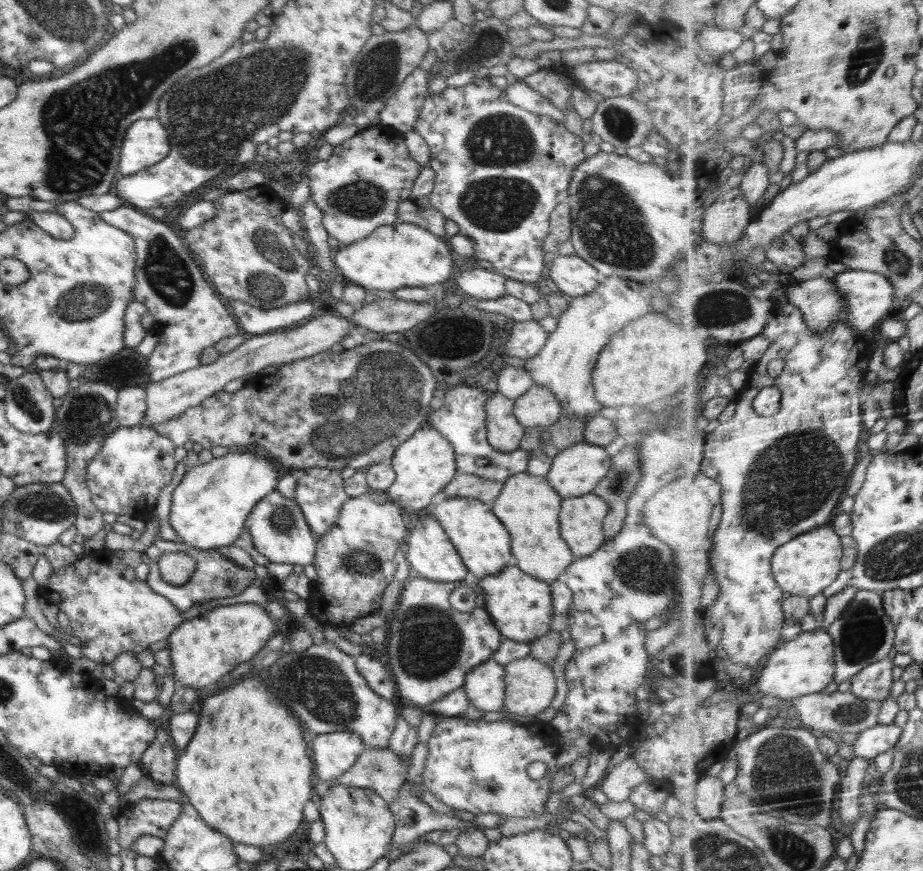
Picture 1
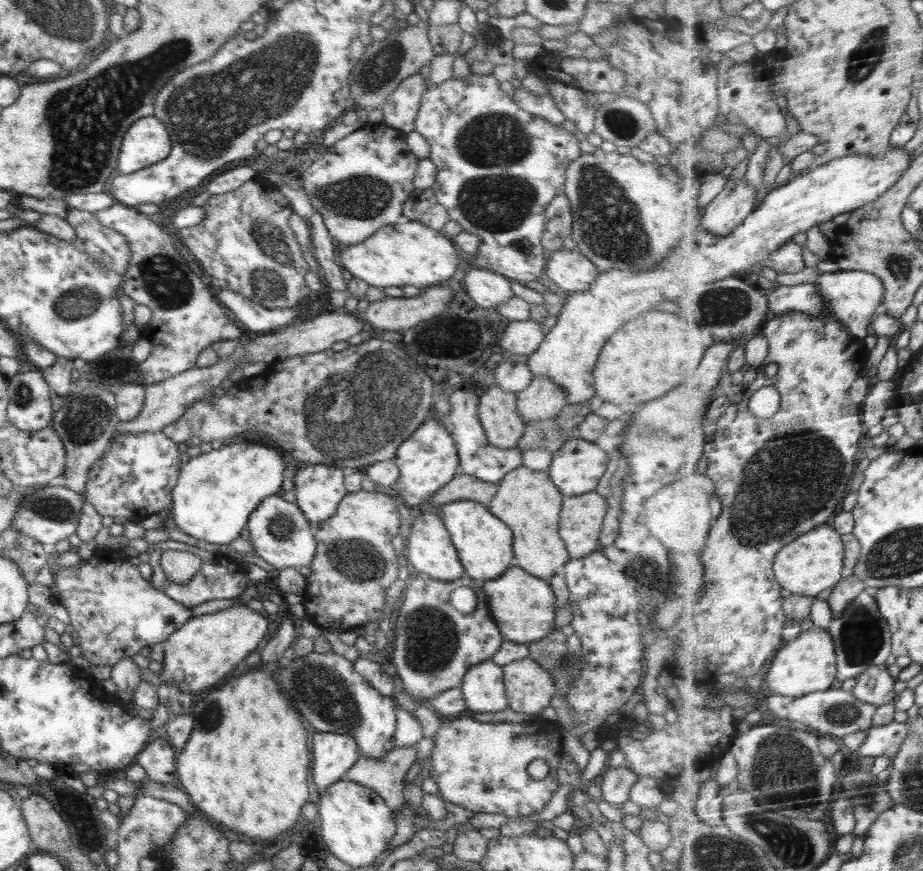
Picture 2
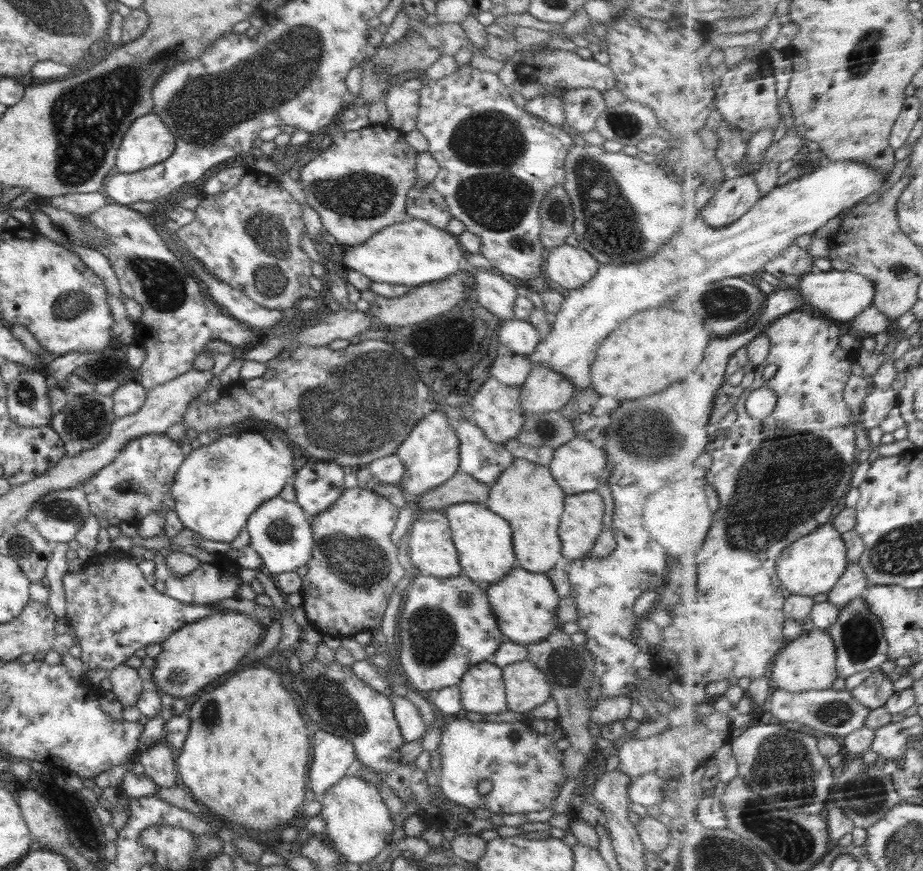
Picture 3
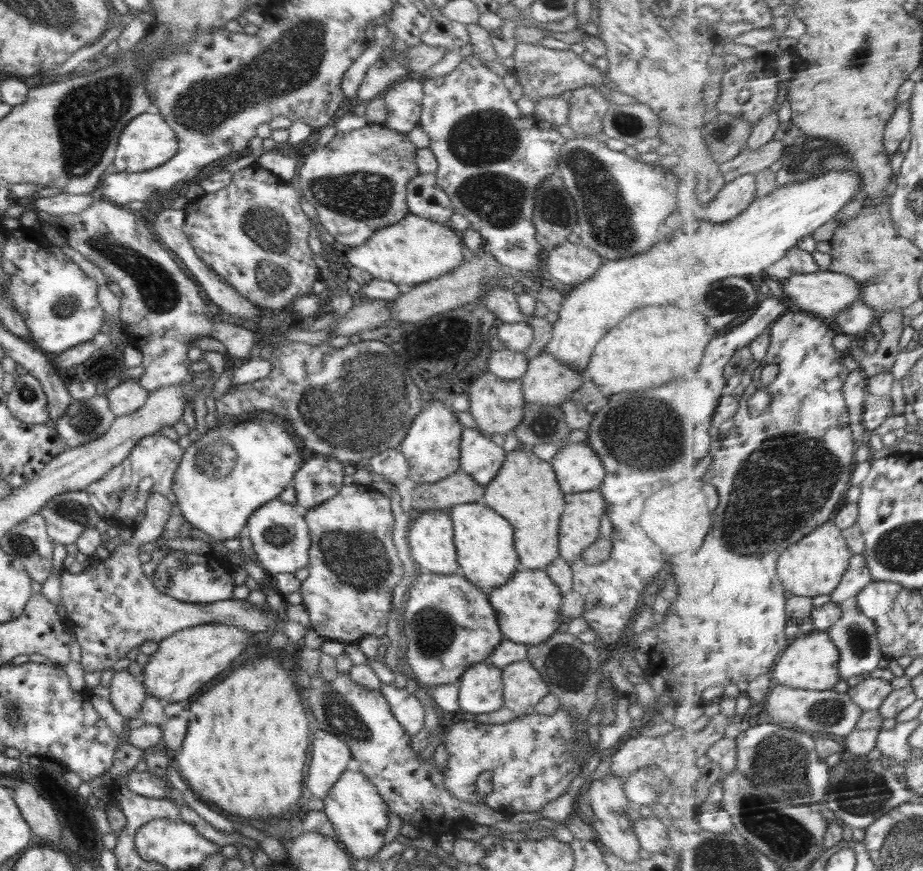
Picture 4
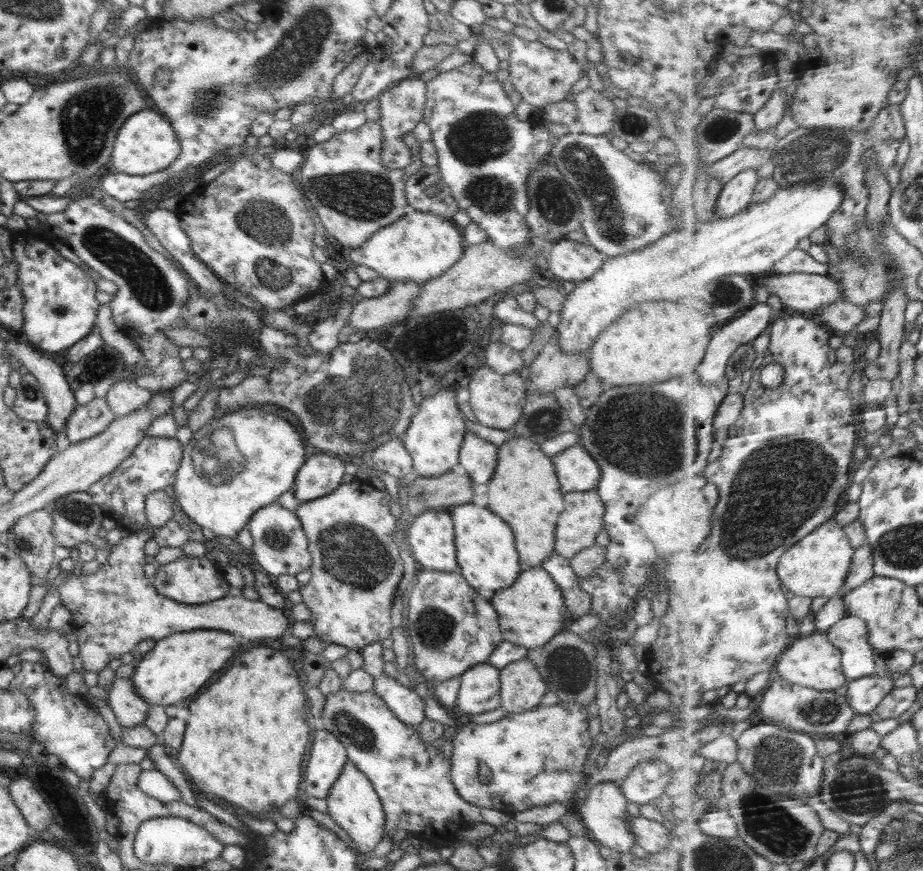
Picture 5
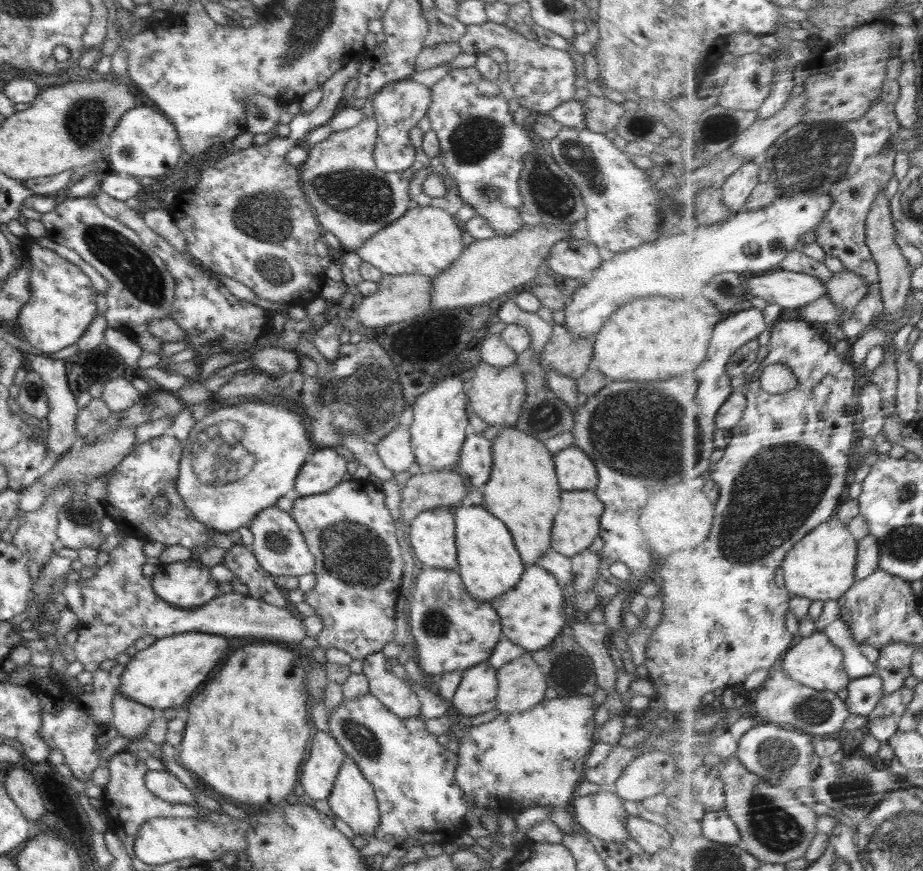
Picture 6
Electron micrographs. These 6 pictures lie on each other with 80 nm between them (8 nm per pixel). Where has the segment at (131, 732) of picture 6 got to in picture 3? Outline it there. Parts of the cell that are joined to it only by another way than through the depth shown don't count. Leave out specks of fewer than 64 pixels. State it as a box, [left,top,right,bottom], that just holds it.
[108,663,147,708]

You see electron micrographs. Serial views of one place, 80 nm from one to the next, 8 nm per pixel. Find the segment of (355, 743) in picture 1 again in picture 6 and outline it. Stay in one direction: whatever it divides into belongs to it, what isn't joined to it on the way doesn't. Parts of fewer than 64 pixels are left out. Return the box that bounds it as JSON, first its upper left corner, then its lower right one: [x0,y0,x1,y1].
[302,731,346,802]

